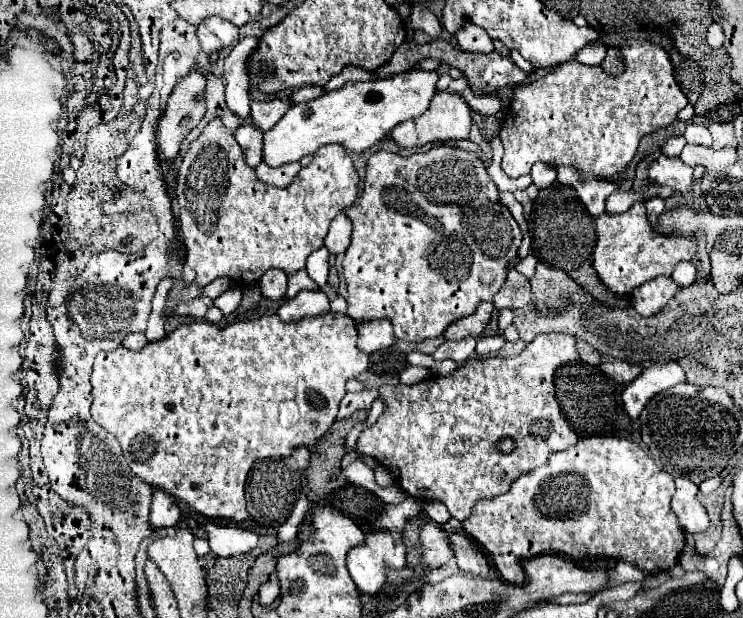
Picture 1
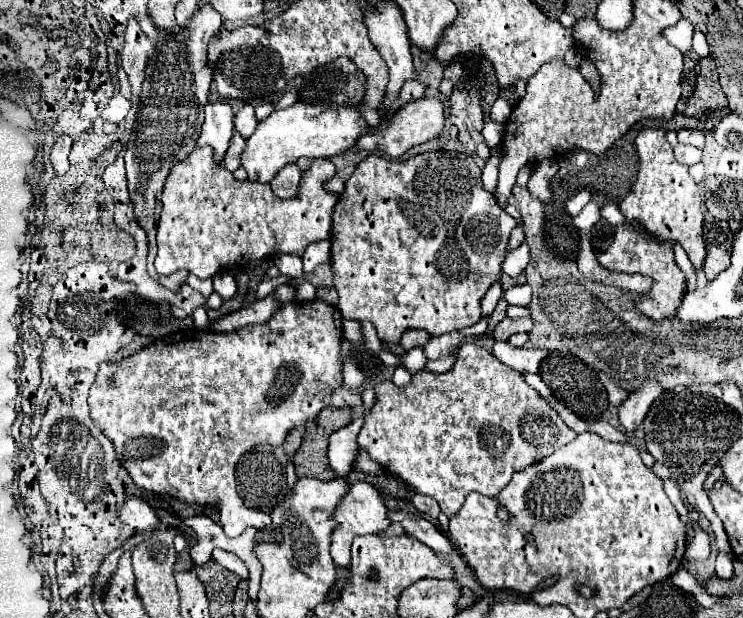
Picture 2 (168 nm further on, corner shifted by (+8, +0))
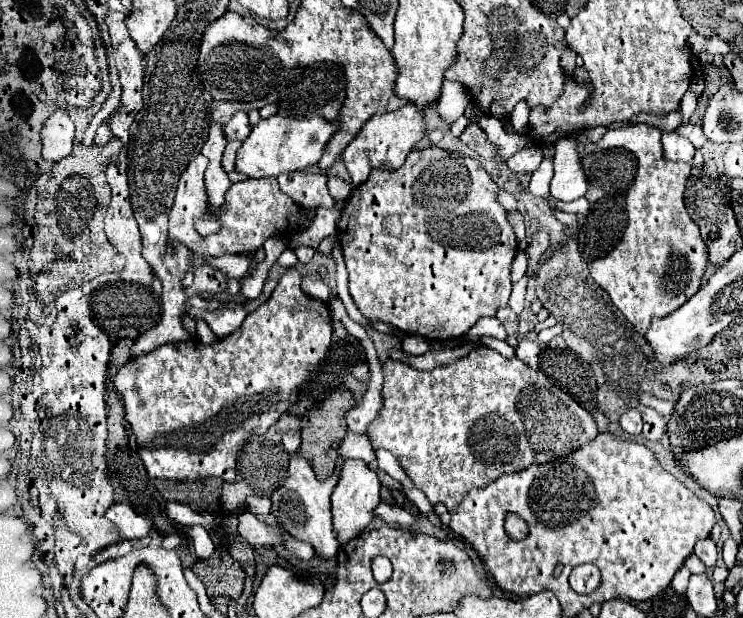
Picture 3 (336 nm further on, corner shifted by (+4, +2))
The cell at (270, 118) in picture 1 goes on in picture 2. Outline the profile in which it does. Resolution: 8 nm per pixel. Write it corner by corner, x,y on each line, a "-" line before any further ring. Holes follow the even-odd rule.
244,106
244,108
240,108
240,112
236,114
236,118
234,118
234,128
236,128
236,132
240,134
240,136
244,136
244,138
248,138
254,130
256,130
256,116
254,116
254,108
252,106

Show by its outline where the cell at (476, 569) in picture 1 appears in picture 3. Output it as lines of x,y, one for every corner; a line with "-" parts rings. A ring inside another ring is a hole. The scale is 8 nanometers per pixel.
386,502
378,504
376,516
380,516
386,524
394,524
394,526
400,526
400,528
412,528
418,522
416,514
410,514
404,508
392,506
392,504
386,504

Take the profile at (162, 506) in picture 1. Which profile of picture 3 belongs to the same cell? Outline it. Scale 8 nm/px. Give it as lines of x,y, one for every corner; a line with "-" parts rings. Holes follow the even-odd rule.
124,502
112,504
112,508
106,512
106,518
118,526
120,536
126,540
144,538
152,528
152,520
148,516
140,516
130,504

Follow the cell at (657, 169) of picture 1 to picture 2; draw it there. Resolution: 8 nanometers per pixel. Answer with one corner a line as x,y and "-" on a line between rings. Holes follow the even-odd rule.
642,128
636,136
636,152
638,152
638,174
636,174
636,182
632,186
632,190
628,192
628,196
620,202
620,212
626,216
626,222
614,228
614,238
612,244
604,250
598,252
596,256
600,258
600,264
608,270
616,270
616,272
626,272
626,274
644,274
650,276
652,288
648,292
638,294
636,298
636,310
640,310
640,314
648,316
650,320
664,320
676,314
684,292
686,292
686,276
680,270
680,266
674,262
674,244
680,244
694,270
700,270
706,258
706,244
702,238
702,218
704,218
704,206
702,206
702,196
698,190
698,184
694,182
694,178
688,174
688,166
676,162
672,146
666,142
666,130
660,128

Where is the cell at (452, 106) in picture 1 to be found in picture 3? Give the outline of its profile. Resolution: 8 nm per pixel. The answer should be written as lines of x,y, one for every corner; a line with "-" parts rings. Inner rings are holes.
406,104
404,108
392,112
392,114
380,114
368,120
356,140
342,152
342,160
352,176
352,184
360,186
364,180
368,180
370,170
374,168
400,168
412,150
412,146
426,136
426,122
422,110
418,110
416,104

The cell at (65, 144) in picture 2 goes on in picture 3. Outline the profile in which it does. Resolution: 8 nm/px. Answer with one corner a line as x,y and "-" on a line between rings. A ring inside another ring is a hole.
56,110
42,128
42,158
48,162
60,162
72,152
76,142
74,138
74,124
66,110

